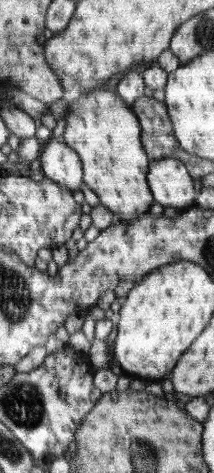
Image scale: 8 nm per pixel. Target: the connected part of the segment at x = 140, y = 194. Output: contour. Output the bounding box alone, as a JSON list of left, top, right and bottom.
[62,86,153,224]

